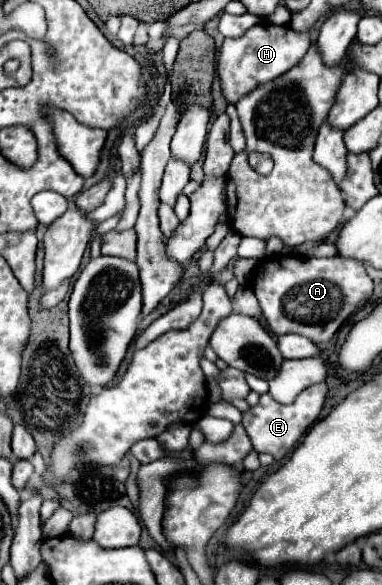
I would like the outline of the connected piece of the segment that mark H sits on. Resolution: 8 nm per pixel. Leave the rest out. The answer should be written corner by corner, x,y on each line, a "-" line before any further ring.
259,23
247,29
237,39
225,39
219,51
219,79
223,95
229,103
237,103
239,97
251,93
255,85
269,81
271,77
279,77
287,69
295,67
311,45
307,31
297,31
291,25
273,25
273,23

